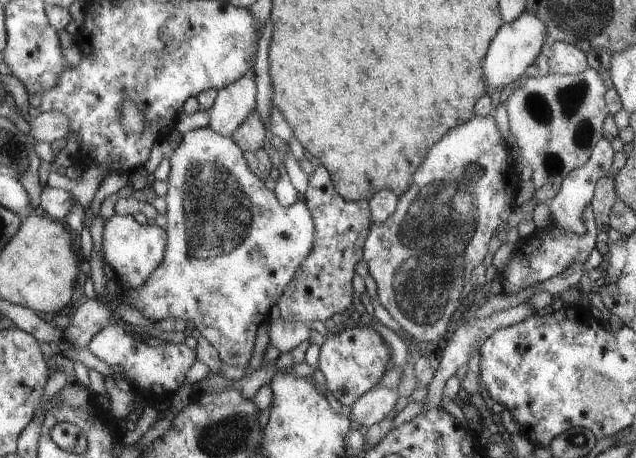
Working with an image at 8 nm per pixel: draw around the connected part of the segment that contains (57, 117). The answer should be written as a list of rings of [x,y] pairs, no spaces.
[[[58,110],[42,112],[33,117],[29,124],[31,130],[28,134],[38,142],[52,143],[55,139],[66,138],[70,133],[69,119]]]

